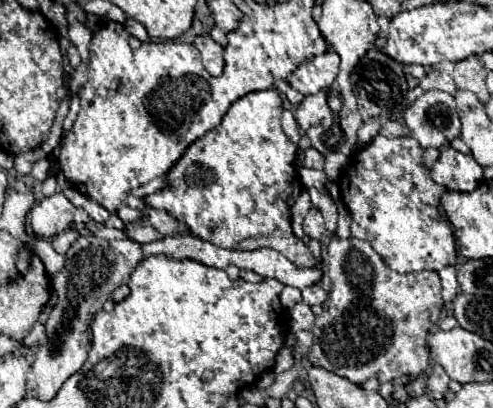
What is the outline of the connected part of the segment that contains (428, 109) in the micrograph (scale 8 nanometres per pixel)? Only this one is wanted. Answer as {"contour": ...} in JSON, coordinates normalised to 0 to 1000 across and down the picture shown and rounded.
{"contour":[[[860,223],[860,233],[819,272],[819,297],[856,365],[888,365],[933,336],[937,316],[921,238],[897,223]]]}

